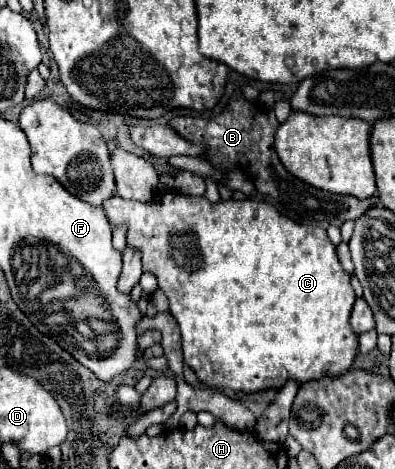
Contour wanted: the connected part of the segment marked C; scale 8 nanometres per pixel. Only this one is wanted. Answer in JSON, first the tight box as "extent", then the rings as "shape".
{"extent":[103,191,359,393],"shape":[[[177,191],[159,193],[159,195],[157,195],[157,201],[151,201],[151,203],[127,201],[127,199],[121,199],[119,195],[113,195],[111,199],[107,199],[107,201],[103,203],[103,209],[105,209],[105,213],[107,213],[107,217],[109,217],[109,221],[111,221],[113,225],[125,223],[125,225],[129,227],[129,231],[127,231],[127,245],[131,245],[131,247],[135,247],[135,249],[141,249],[141,253],[143,253],[143,271],[153,273],[153,275],[157,277],[159,289],[169,297],[171,315],[177,319],[179,329],[181,329],[181,337],[183,337],[183,359],[185,359],[185,363],[195,371],[197,379],[199,379],[203,385],[215,387],[215,389],[235,389],[235,391],[247,391],[247,393],[251,393],[251,391],[261,391],[261,389],[281,389],[289,379],[293,379],[293,381],[297,381],[297,383],[303,385],[303,383],[307,383],[307,381],[311,381],[311,379],[321,379],[321,377],[327,377],[327,375],[343,375],[345,371],[351,369],[353,359],[355,359],[355,353],[357,353],[357,347],[359,347],[357,333],[355,333],[355,331],[351,329],[351,325],[349,325],[349,313],[351,313],[353,303],[355,303],[355,293],[353,293],[353,287],[351,287],[351,283],[349,283],[349,279],[351,279],[349,273],[347,273],[347,271],[341,267],[341,263],[339,263],[337,247],[329,241],[327,231],[325,231],[323,227],[305,227],[305,225],[299,225],[299,223],[295,223],[293,219],[281,215],[273,205],[261,203],[261,201],[251,201],[251,199],[247,199],[247,201],[219,201],[219,203],[215,203],[215,205],[211,205],[205,197],[189,197],[189,195],[181,195],[181,193],[177,193]]]}

